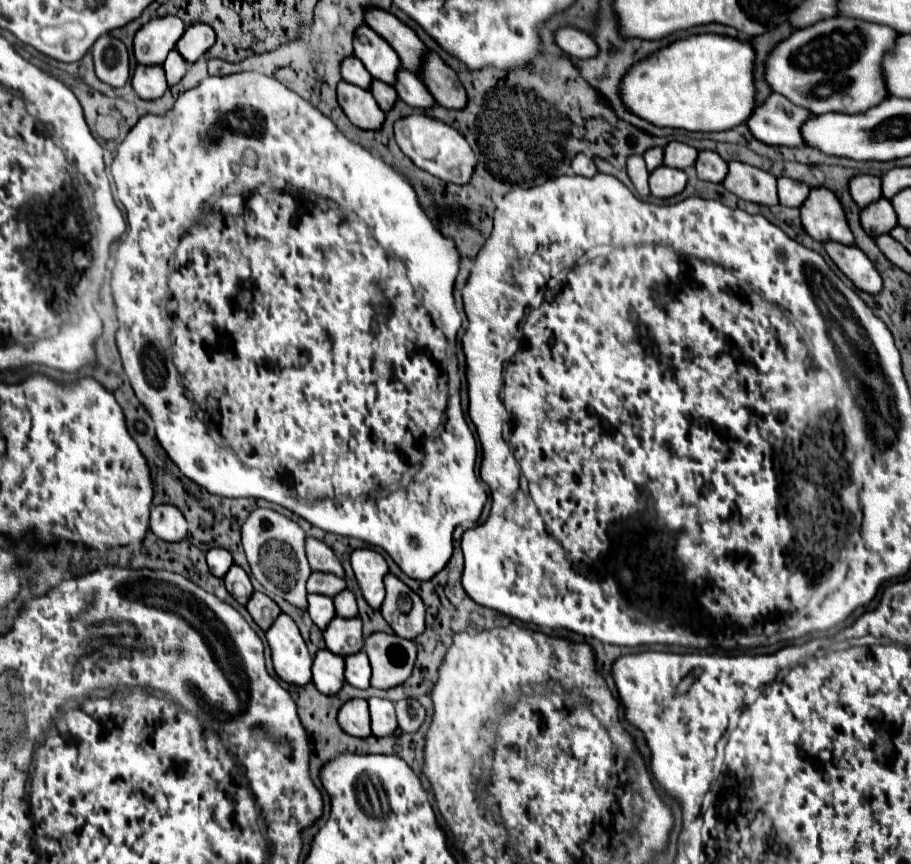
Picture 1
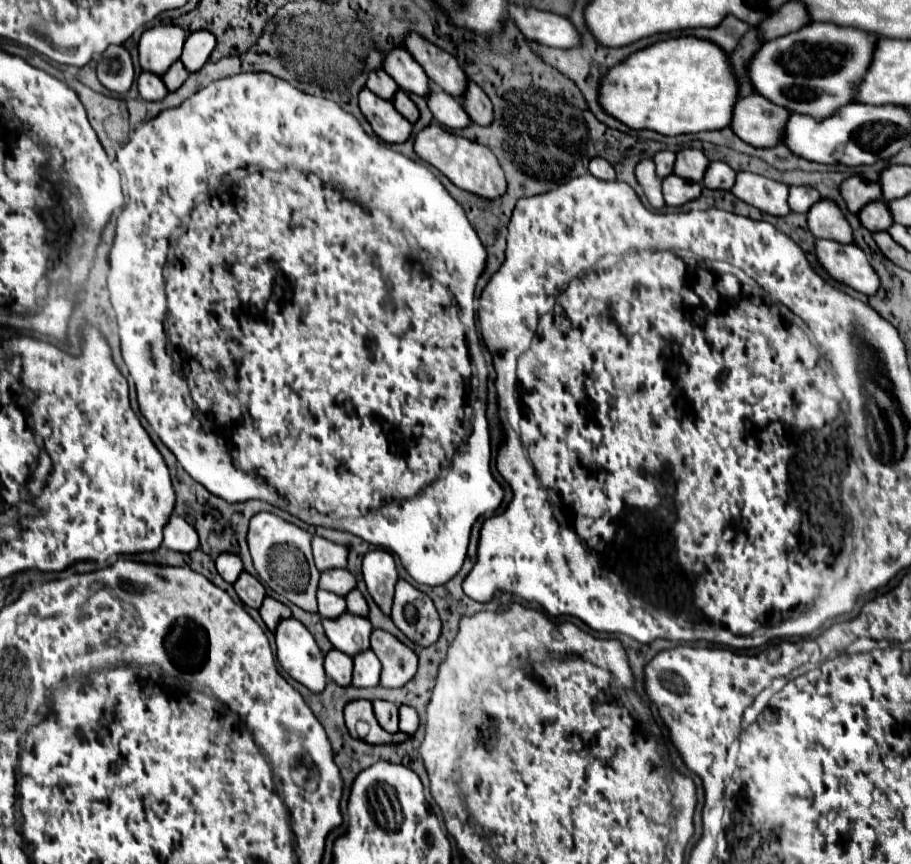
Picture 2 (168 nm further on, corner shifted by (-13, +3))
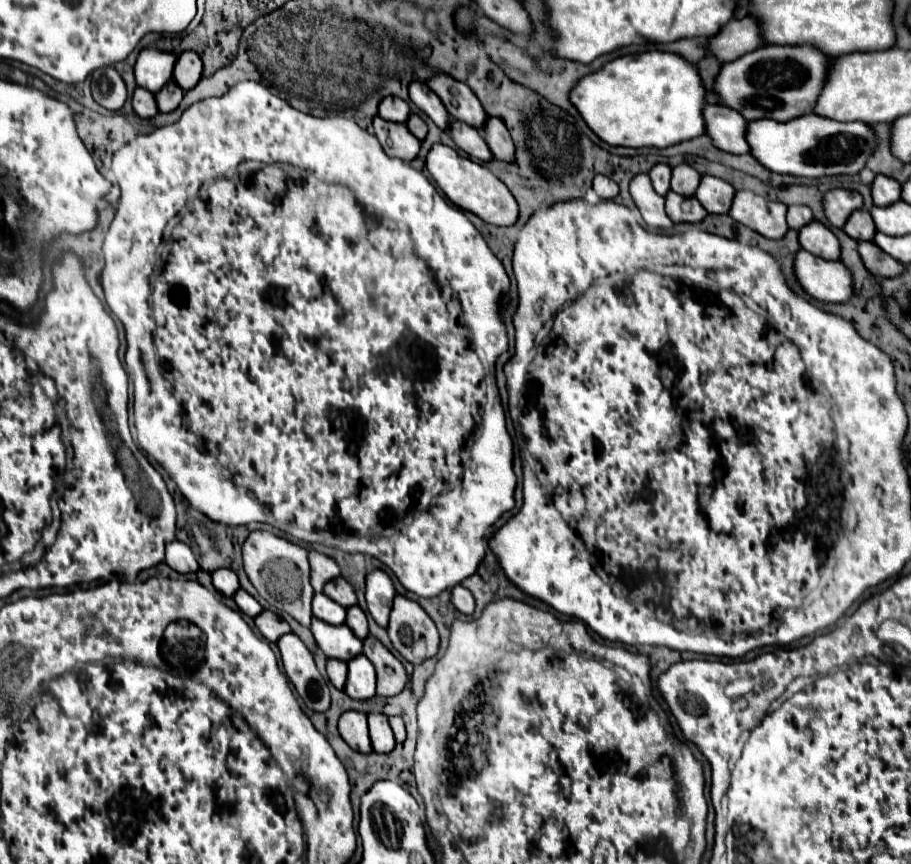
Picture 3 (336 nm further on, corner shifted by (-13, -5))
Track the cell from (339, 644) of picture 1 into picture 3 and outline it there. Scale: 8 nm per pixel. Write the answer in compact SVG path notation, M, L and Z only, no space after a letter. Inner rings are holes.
M312 617L310 631L326 657L328 655L350 655L350 657L336 657L340 661L350 661L352 657L362 653L362 639L358 639L352 633L352 629L348 629L346 623L330 625L330 623L324 623L324 621Z

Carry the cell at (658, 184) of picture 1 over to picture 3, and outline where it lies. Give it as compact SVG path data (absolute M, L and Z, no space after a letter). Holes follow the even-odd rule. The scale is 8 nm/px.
M668 191L666 193L666 213L668 217L676 221L688 221L688 223L698 223L700 219L706 217L706 209L696 201L696 197L680 197L678 193Z

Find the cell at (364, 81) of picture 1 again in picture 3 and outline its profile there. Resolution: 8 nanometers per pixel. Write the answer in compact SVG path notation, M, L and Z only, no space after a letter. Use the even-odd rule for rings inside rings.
M384 97L378 105L378 115L384 117L386 121L394 121L394 123L406 123L408 115L410 115L410 107L406 101L402 101L400 97Z

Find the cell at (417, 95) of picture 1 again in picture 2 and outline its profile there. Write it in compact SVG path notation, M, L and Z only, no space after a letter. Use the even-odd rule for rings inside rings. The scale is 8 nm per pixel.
M432 91L428 95L428 107L434 113L434 117L450 129L464 129L472 123L460 101L448 97L448 93L444 91Z

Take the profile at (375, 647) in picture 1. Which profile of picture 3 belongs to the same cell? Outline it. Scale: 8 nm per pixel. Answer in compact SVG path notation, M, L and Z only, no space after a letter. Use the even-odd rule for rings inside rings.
M368 635L364 639L364 655L372 661L376 669L376 677L378 677L376 693L378 695L392 697L406 687L408 675L406 675L404 665L376 637Z

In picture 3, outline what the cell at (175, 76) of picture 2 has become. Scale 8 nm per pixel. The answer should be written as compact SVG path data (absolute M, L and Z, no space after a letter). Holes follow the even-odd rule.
M170 79L170 81L164 85L164 89L160 89L160 91L156 93L158 109L164 111L164 113L176 109L176 107L180 105L180 101L182 101L182 95L184 95L184 91L180 89L180 85L176 85L176 81Z

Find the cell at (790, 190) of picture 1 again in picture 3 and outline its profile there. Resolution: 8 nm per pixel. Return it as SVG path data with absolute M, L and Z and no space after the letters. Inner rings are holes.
M792 205L788 207L788 227L790 229L802 229L804 225L808 225L812 221L812 211L808 209L808 205Z

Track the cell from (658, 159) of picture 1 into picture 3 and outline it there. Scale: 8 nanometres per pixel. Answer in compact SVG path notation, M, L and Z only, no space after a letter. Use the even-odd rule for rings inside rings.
M664 163L654 165L650 171L650 179L652 179L656 193L666 195L670 191L670 167L668 165L664 165Z

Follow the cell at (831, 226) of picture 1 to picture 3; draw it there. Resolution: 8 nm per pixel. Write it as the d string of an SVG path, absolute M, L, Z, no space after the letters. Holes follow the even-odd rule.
M812 221L804 229L800 229L800 245L816 257L840 259L838 237L820 221Z

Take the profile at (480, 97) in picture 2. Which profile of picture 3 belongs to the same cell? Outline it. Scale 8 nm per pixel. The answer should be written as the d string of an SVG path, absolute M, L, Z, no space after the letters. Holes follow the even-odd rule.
M488 117L482 131L484 131L486 143L496 159L502 159L502 161L514 159L514 143L508 135L506 125L498 117Z

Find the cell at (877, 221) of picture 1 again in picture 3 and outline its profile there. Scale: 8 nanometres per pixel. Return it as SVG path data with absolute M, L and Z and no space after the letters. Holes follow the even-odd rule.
M858 209L850 215L850 219L844 225L844 231L856 239L856 241L872 241L876 235L876 227L872 221L872 215L866 209Z

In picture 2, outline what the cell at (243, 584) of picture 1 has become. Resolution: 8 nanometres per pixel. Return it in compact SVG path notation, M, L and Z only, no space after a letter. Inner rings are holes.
M242 571L238 581L234 583L234 589L240 597L240 601L252 609L260 609L264 597L266 597L266 591L262 587L262 583L258 579L254 579L250 573Z

